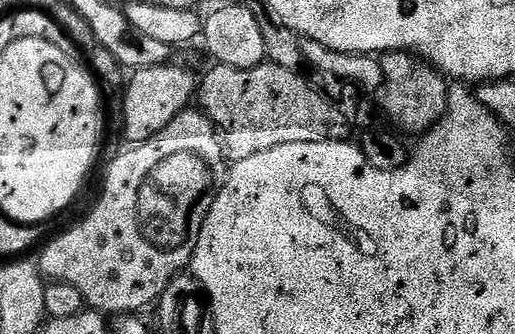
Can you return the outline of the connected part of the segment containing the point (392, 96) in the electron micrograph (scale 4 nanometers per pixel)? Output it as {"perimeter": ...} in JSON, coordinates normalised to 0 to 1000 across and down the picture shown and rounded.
{"perimeter":[[[796,156],[740,165],[742,260],[730,275],[730,314],[744,344],[767,365],[775,392],[825,404],[866,341],[870,246],[833,186]]]}

